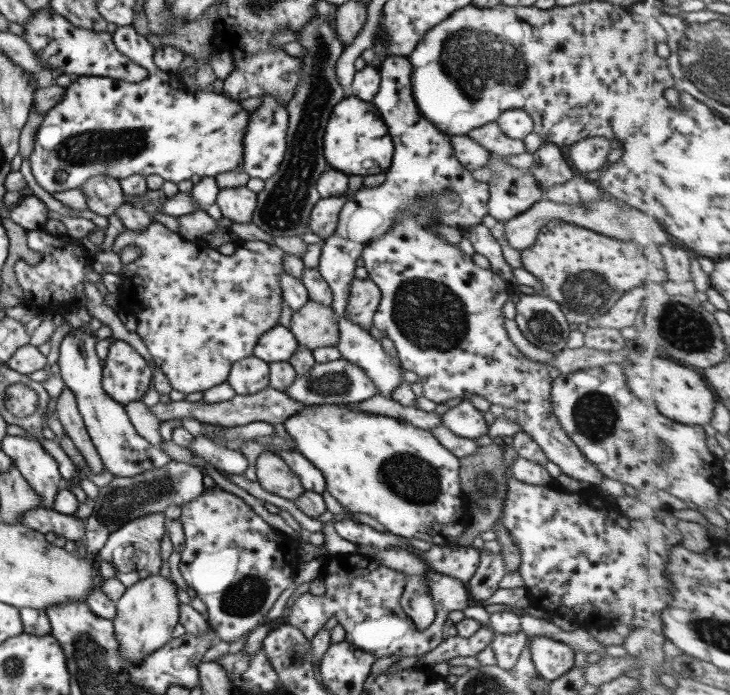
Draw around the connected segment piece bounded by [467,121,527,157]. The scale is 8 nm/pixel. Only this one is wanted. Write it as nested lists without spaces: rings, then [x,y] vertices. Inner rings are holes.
[[[497,121],[490,124],[484,124],[482,127],[474,128],[467,134],[474,139],[476,143],[480,144],[482,148],[486,148],[492,154],[503,157],[514,156],[514,154],[524,154],[526,152],[526,144],[524,139],[513,139],[506,136]]]

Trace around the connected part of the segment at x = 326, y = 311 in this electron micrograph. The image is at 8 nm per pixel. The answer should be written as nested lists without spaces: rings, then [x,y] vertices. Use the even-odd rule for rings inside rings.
[[[309,299],[292,314],[290,332],[299,346],[313,351],[322,346],[336,345],[340,340],[337,313],[330,305]]]

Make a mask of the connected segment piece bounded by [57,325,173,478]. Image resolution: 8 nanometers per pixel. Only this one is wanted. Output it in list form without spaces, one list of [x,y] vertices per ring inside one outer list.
[[[90,325],[71,329],[60,345],[59,376],[64,384],[74,392],[77,408],[83,419],[87,434],[101,456],[103,467],[118,478],[130,478],[150,470],[170,465],[173,459],[158,445],[148,443],[130,422],[127,413],[119,402],[106,395],[102,389],[102,364],[96,344],[99,341]]]

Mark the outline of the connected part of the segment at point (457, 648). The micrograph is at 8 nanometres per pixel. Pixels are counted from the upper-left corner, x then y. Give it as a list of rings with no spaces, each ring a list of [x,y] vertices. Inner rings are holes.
[[[481,625],[480,630],[470,638],[463,636],[445,637],[440,644],[424,654],[424,656],[414,664],[414,669],[436,668],[438,662],[449,661],[452,658],[466,658],[466,656],[476,656],[486,646],[491,644],[495,634],[492,634],[490,626]]]

